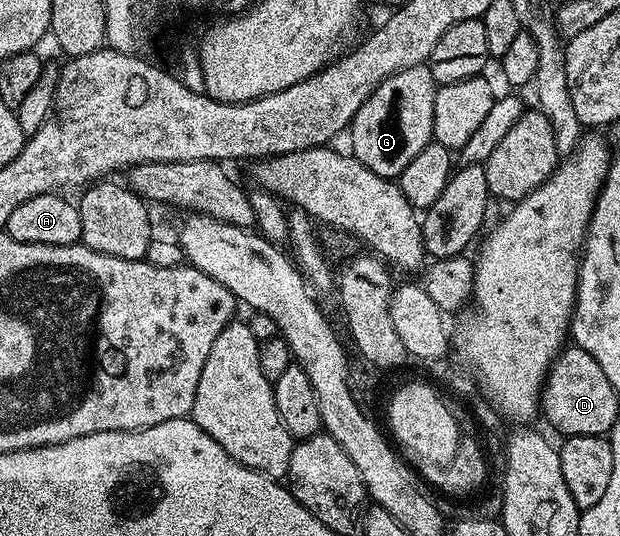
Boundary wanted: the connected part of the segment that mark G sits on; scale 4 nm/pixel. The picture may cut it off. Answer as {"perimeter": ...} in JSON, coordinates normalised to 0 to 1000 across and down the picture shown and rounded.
{"perimeter":[[[685,119],[645,131],[619,146],[605,164],[605,172],[592,179],[585,201],[573,209],[569,226],[560,237],[560,259],[563,257],[565,269],[569,271],[569,293],[577,295],[587,310],[598,313],[598,321],[611,328],[629,336],[645,334],[650,313],[656,313],[656,306],[663,306],[663,299],[669,299],[669,291],[682,284],[687,269],[698,263],[698,218],[706,159]]]}

